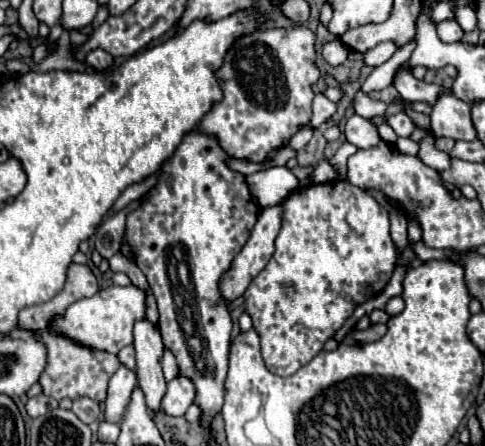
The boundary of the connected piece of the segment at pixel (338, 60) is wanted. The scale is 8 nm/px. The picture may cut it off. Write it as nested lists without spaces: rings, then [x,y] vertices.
[[[331,40],[331,42],[323,44],[321,54],[323,54],[323,58],[325,58],[325,62],[327,62],[329,66],[339,66],[339,64],[343,64],[343,62],[347,60],[347,56],[349,56],[349,46],[343,44],[341,40]]]

